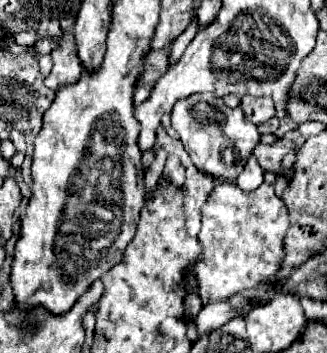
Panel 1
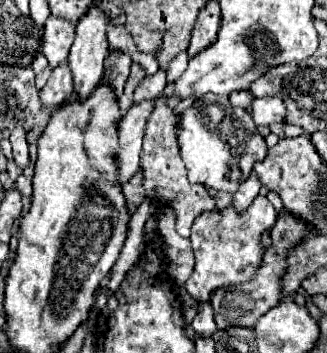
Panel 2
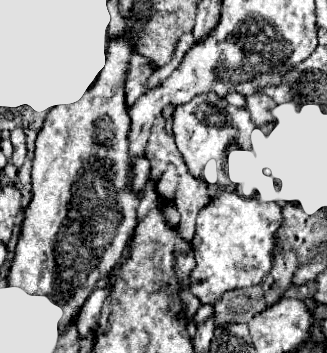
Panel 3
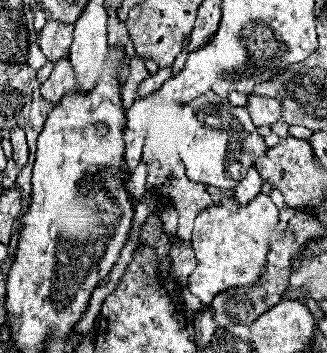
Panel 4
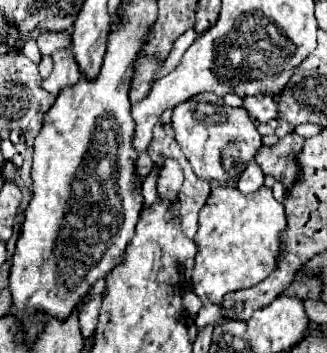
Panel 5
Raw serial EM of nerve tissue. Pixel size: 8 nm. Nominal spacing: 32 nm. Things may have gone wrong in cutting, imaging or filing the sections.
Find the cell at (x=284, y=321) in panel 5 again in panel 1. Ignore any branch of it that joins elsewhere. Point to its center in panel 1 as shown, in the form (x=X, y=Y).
(x=272, y=327)

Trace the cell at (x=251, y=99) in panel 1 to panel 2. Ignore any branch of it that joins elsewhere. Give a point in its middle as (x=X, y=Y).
(x=265, y=112)

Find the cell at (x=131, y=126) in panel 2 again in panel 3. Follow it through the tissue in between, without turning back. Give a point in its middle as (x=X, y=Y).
(x=268, y=24)

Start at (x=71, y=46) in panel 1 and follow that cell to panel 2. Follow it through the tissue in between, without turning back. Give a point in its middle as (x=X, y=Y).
(x=61, y=86)

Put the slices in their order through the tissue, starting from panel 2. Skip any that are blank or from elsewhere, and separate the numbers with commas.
2, 4, 3, 5, 1

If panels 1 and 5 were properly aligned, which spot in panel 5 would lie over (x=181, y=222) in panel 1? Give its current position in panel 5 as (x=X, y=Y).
(x=181, y=222)

